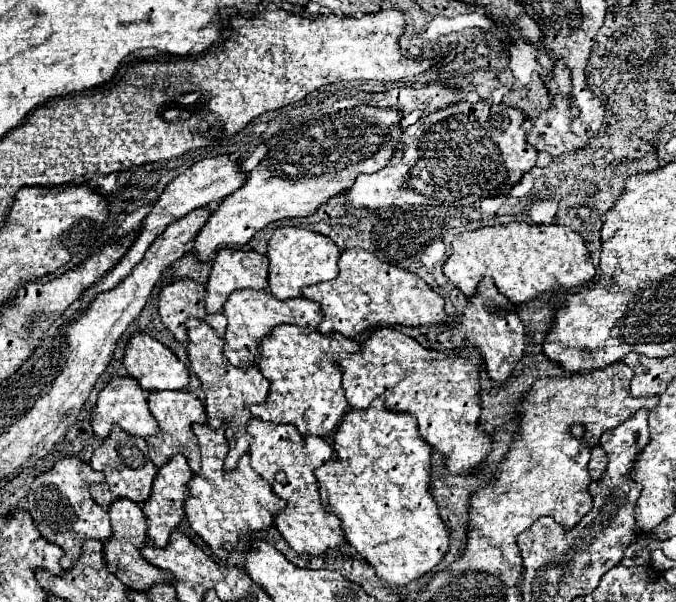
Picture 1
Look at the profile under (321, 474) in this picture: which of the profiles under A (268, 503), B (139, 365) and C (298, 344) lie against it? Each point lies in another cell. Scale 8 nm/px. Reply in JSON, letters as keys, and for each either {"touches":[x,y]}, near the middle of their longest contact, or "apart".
{"A":"apart","B":"apart","C":{"touches":[340,423]}}

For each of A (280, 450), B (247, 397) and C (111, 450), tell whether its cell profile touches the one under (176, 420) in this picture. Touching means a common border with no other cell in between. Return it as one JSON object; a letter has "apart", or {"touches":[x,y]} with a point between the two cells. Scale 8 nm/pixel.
{"A":"apart","B":{"touches":[204,411]},"C":{"touches":[149,456]}}

